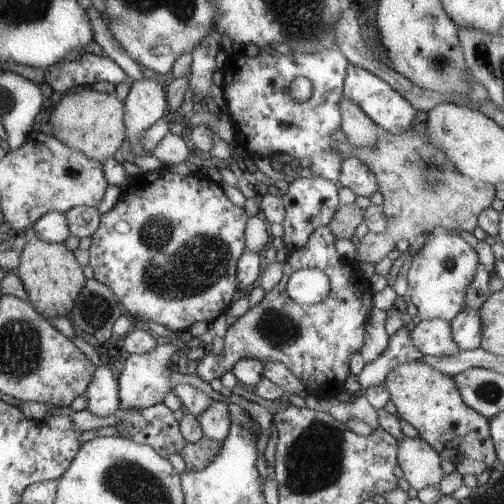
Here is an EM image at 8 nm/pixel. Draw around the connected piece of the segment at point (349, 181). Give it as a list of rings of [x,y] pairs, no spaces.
[[[350,157],[343,161],[342,174],[340,175],[340,187],[349,188],[356,196],[371,198],[378,192],[378,182],[374,172],[364,166],[358,158]]]

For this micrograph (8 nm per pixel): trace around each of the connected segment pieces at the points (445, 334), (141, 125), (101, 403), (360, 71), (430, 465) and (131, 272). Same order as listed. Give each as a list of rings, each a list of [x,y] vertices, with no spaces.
[[[422,319],[408,333],[407,340],[414,346],[414,355],[416,356],[446,357],[461,351],[452,338],[452,329],[448,321]]]
[[[132,80],[124,100],[126,105],[127,142],[138,157],[149,156],[142,150],[144,130],[166,114],[168,108],[164,88],[156,80]]]
[[[99,361],[95,376],[87,388],[87,391],[84,392],[84,398],[88,399],[88,402],[86,402],[86,410],[88,410],[90,414],[94,414],[94,416],[118,414],[120,410],[118,375],[112,366],[106,362]]]
[[[348,64],[347,78],[343,84],[343,98],[352,100],[356,106],[360,106],[362,112],[378,124],[386,132],[399,135],[404,134],[410,127],[418,114],[418,108],[414,108],[402,94],[398,94],[390,84],[381,80],[376,74],[368,72],[364,68]]]
[[[404,436],[404,438],[399,441],[400,468],[402,469],[402,472],[404,472],[404,478],[408,480],[410,486],[417,492],[426,487],[434,487],[436,489],[441,488],[440,482],[445,476],[440,466],[441,461],[439,454],[434,448],[420,437],[410,438]]]
[[[159,168],[133,176],[126,189],[121,192],[118,202],[106,214],[102,214],[98,228],[91,234],[89,265],[94,271],[93,278],[112,289],[112,292],[120,300],[120,304],[126,308],[136,326],[146,327],[147,325],[144,324],[144,320],[148,320],[148,322],[156,322],[160,326],[165,326],[175,333],[181,334],[182,332],[189,331],[194,322],[206,322],[210,326],[210,322],[215,321],[216,316],[225,314],[228,310],[230,302],[234,300],[236,288],[240,287],[238,262],[243,258],[244,254],[244,228],[246,228],[246,222],[248,222],[249,217],[246,216],[244,207],[238,208],[224,194],[224,191],[216,182],[212,182],[208,176],[204,176],[200,172],[182,176],[181,174],[170,172],[167,168]]]

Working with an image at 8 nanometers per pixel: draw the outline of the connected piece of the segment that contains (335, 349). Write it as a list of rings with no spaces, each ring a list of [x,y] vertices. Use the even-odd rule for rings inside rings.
[[[327,226],[317,228],[310,234],[308,242],[302,248],[289,252],[288,259],[283,264],[280,282],[270,292],[266,292],[256,306],[249,308],[243,316],[229,324],[223,337],[223,357],[212,356],[208,348],[204,357],[192,367],[203,382],[210,385],[212,380],[220,380],[228,370],[231,371],[242,359],[262,360],[264,363],[280,360],[304,384],[307,394],[315,393],[316,395],[334,398],[346,389],[346,378],[351,374],[348,368],[350,356],[356,354],[364,346],[364,326],[368,322],[368,312],[372,310],[372,290],[362,286],[362,292],[358,292],[358,284],[356,284],[358,282],[358,270],[351,263],[344,264],[340,260],[340,256],[334,250],[332,233]],[[302,269],[320,270],[320,272],[326,274],[330,281],[330,294],[328,294],[326,300],[322,300],[318,304],[306,305],[298,304],[288,296],[286,284],[290,276]]]

